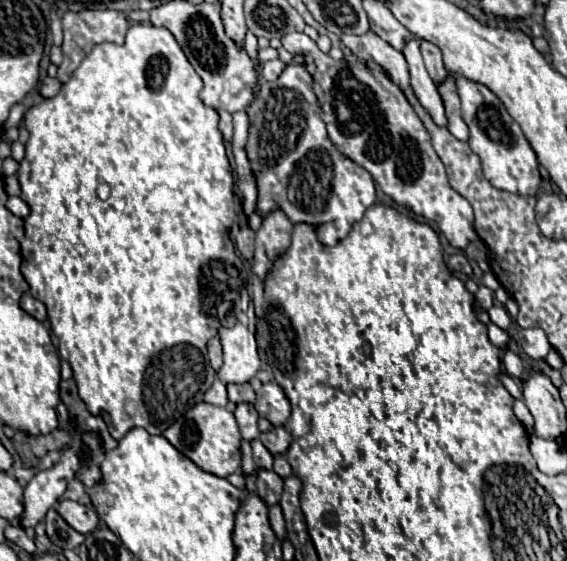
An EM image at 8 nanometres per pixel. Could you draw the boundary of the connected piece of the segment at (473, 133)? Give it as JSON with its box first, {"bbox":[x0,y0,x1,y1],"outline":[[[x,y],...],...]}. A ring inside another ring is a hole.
{"bbox":[452,73,540,195],"outline":[[[458,73],[452,75],[462,101],[462,119],[470,129],[468,143],[470,149],[480,157],[486,179],[502,191],[510,191],[516,195],[538,195],[540,173],[538,173],[536,153],[526,141],[520,125],[508,115],[502,101],[486,85],[470,81]]]}

